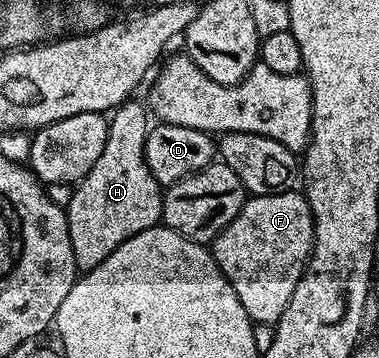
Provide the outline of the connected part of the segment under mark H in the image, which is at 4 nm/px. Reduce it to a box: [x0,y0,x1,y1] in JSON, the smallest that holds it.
[65,100,163,271]

